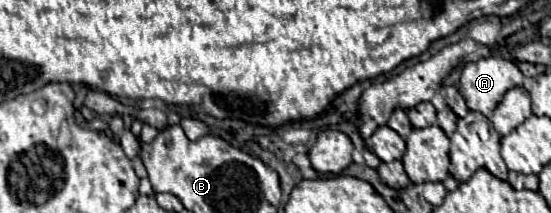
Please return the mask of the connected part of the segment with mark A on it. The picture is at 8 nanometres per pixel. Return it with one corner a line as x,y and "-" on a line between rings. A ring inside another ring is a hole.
483,57
479,61
465,63
457,89
469,111
479,111
485,117
491,117
503,95
521,83
523,75
513,61
503,57

